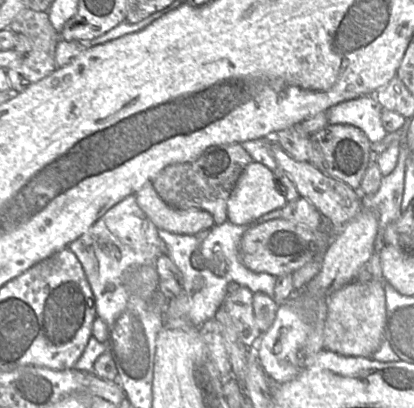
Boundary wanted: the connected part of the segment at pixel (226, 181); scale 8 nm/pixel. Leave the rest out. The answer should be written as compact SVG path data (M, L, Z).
M240 143L211 146L194 161L166 166L153 178L152 184L159 197L169 206L205 211L218 226L228 220L227 201L241 173L252 161Z

